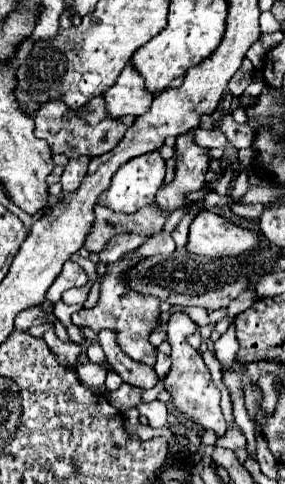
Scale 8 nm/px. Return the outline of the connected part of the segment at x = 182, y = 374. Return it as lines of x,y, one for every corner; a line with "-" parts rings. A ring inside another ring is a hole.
174,312
168,320
168,344
172,346
172,368
164,378
166,390
170,390
172,394
172,406
176,412
180,412
182,416
186,416
188,420
208,428
208,430
216,430
218,436
222,436
226,432
226,420
222,416
220,410
220,390
214,386
212,378
210,378
210,370
204,364
202,356
198,350
194,350
188,344
188,336
198,332
198,324
184,312

